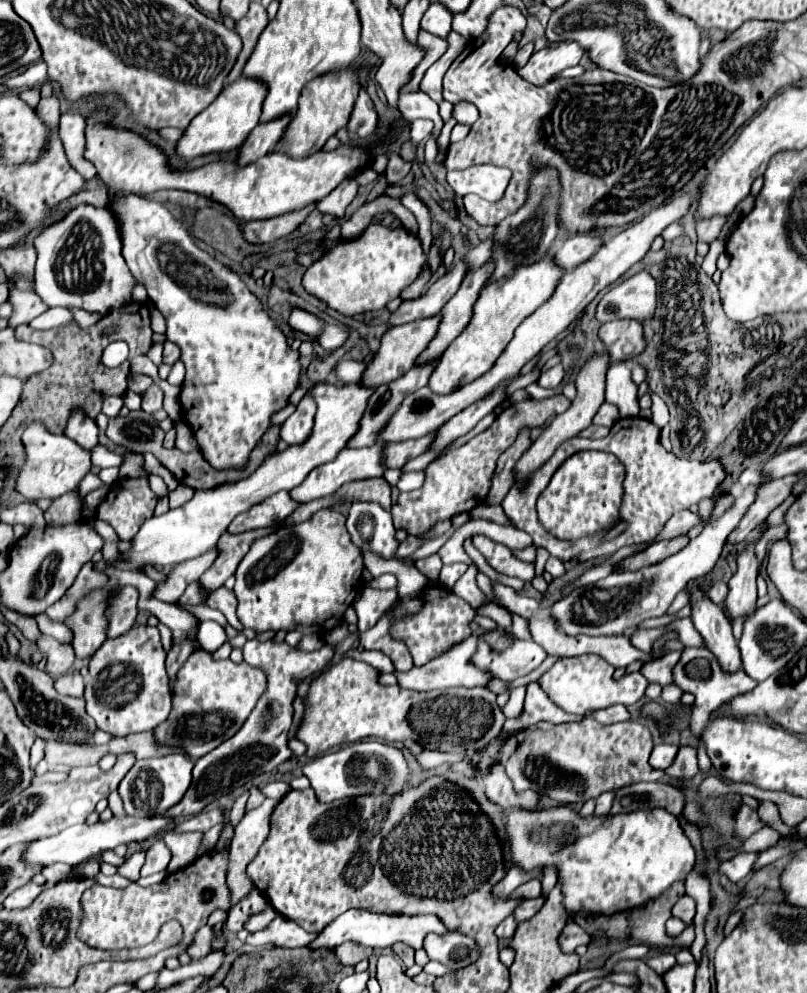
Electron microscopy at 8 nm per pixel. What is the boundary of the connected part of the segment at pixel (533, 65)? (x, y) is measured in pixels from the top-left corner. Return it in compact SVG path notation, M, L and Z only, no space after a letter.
M565 42L547 46L531 54L529 62L519 70L519 76L535 86L543 86L557 78L557 74L569 66L577 66L583 56L583 50L577 42Z

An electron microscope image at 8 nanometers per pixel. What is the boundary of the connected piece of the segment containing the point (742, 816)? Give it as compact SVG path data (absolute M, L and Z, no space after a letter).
M743 804L739 808L739 812L735 814L735 832L741 840L747 840L749 836L753 836L757 830L763 828L763 822L759 820L757 812L751 810L747 804Z

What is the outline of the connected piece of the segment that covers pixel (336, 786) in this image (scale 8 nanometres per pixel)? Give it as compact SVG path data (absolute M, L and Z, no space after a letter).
M365 740L343 746L337 752L327 752L325 756L311 758L303 766L303 776L309 778L319 802L333 802L339 798L361 794L397 794L407 786L409 770L403 754L397 748L375 740Z

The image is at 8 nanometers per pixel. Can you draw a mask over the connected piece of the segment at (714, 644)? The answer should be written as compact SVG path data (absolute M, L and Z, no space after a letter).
M689 584L687 590L691 594L693 604L691 620L703 636L705 648L709 648L713 656L719 660L723 672L737 672L741 668L741 656L725 614L717 604L705 598L703 590L695 588L693 584Z

